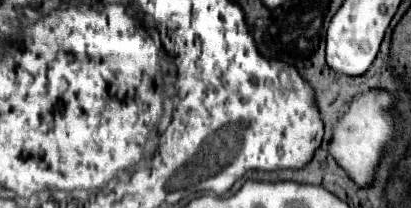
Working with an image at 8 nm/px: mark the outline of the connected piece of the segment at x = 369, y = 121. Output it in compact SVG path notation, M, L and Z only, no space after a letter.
M385 92L361 94L361 96L355 96L353 102L349 104L345 118L335 122L329 152L337 160L337 164L341 164L347 170L347 174L355 180L357 186L365 186L371 180L373 168L379 162L379 154L383 146L395 134L395 126L393 126L395 120L393 120L393 114L389 112L391 104L393 100Z

